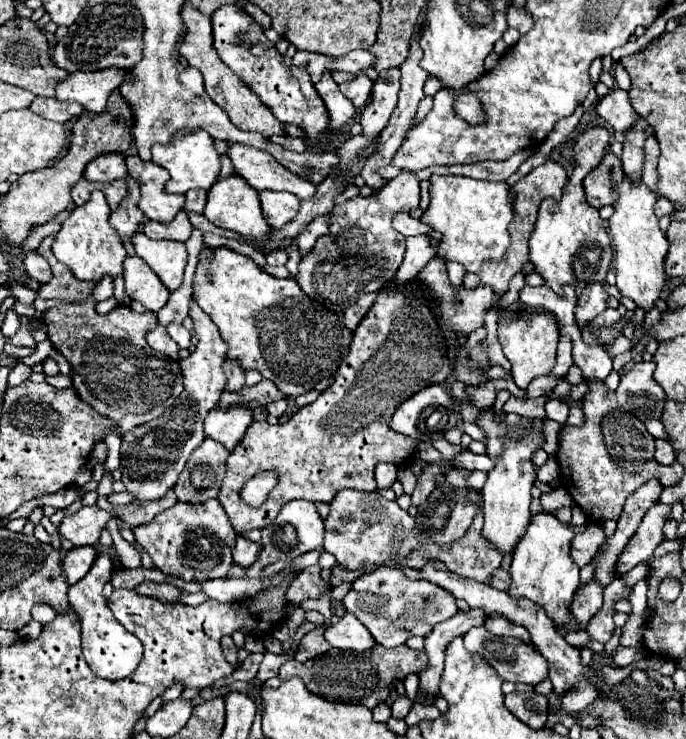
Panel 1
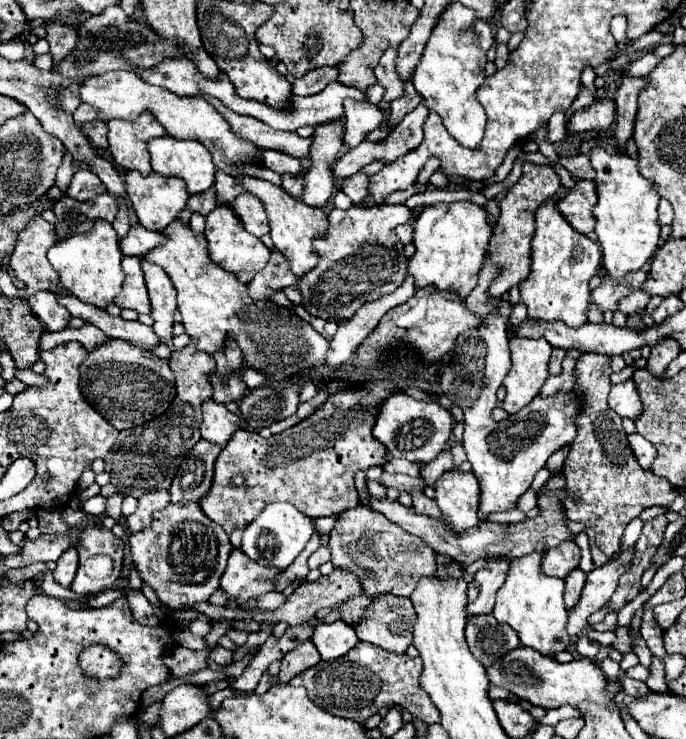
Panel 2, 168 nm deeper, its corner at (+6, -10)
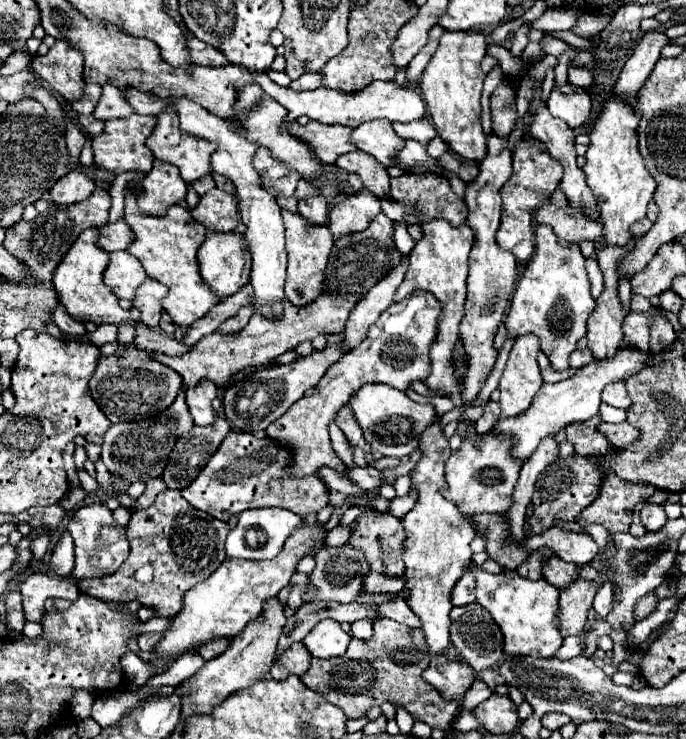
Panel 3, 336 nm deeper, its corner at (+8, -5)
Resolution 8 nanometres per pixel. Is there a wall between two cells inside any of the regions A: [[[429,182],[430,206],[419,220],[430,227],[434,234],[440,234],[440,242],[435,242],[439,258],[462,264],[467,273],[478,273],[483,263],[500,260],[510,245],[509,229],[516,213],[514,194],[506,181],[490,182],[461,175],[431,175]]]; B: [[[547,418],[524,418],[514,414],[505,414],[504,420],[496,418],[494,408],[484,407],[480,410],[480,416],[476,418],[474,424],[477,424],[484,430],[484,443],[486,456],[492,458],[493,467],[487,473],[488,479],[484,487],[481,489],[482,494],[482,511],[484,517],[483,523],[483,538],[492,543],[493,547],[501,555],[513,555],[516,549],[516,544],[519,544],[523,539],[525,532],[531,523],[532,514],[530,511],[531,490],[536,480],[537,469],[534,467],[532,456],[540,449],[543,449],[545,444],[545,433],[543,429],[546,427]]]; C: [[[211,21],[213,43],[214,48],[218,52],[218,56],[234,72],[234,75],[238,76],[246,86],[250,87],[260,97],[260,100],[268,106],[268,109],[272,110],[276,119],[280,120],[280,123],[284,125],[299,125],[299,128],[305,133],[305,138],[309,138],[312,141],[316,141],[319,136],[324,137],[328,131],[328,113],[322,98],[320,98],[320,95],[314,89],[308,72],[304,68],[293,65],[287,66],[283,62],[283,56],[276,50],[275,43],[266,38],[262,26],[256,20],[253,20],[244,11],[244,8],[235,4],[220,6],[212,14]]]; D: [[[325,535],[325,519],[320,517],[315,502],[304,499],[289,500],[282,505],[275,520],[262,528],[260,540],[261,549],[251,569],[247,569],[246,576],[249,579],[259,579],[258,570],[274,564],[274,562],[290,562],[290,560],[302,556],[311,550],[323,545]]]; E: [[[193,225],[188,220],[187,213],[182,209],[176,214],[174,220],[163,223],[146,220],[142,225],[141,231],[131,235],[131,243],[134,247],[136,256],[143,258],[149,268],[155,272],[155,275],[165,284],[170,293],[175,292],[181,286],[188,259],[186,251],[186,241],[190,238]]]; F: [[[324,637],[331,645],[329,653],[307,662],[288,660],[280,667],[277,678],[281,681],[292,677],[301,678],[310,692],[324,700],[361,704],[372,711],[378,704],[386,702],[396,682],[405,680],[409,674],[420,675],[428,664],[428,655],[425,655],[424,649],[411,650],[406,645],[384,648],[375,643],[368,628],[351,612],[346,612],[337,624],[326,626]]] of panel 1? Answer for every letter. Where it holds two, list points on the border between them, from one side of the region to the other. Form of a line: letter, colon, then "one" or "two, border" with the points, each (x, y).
A: one
B: one
C: one
D: one
E: two, border (140, 231), (153, 239), (172, 239), (184, 243)
F: two, border (374, 642), (370, 647), (362, 651), (340, 649), (335, 646), (331, 647)

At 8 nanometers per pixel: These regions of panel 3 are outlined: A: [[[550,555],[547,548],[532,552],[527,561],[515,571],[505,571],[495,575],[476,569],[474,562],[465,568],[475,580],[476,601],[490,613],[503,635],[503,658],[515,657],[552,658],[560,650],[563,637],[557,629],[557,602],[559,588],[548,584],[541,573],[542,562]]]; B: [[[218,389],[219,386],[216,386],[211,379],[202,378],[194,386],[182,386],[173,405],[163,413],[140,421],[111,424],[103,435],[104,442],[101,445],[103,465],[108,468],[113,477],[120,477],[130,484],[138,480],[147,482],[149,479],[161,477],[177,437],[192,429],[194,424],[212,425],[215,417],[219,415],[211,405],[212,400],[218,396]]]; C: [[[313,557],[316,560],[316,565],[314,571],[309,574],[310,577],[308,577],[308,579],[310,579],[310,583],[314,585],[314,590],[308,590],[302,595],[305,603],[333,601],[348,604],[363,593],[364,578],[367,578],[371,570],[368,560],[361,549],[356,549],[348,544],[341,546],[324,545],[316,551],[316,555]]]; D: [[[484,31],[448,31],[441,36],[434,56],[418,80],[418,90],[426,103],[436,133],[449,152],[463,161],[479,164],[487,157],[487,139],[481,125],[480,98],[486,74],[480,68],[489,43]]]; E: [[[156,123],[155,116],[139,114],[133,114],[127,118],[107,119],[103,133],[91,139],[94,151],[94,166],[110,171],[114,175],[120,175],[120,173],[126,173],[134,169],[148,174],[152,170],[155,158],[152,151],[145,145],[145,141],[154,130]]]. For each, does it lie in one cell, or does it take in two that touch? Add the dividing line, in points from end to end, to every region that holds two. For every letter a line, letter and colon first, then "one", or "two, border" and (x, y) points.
A: two, border (515, 569), (525, 578), (531, 580), (542, 578)
B: two, border (187, 387), (184, 393), (184, 400), (187, 411), (194, 423)
C: one
D: one
E: one

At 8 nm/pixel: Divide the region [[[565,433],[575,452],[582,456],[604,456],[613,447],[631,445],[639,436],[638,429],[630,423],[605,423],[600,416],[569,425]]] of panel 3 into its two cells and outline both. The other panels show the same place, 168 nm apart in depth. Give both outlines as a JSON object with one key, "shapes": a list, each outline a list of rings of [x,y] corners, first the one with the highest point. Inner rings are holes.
{"shapes":[[[[594,416],[584,422],[577,422],[567,426],[566,437],[574,445],[574,450],[582,456],[604,456],[611,452],[613,445],[597,432],[597,425],[601,422],[600,416]]],[[[623,421],[623,423],[600,422],[597,425],[597,432],[602,433],[609,444],[615,448],[631,445],[639,436],[638,429],[626,421]]]]}

